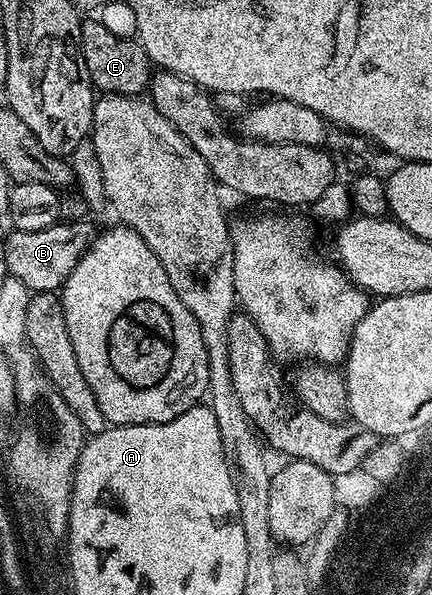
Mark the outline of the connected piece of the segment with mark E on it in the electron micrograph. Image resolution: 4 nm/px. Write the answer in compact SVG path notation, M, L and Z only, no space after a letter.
M82 19L79 24L79 55L85 59L87 79L93 83L98 93L111 96L141 96L149 87L151 79L151 61L145 53L145 47L136 39L124 40L116 36L101 20Z

